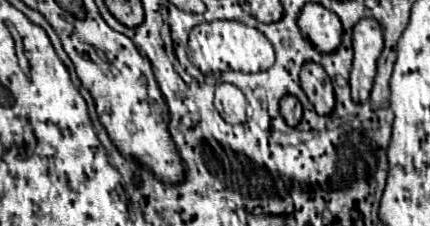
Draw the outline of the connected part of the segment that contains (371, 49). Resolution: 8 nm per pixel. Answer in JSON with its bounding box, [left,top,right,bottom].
[351,19,383,103]

